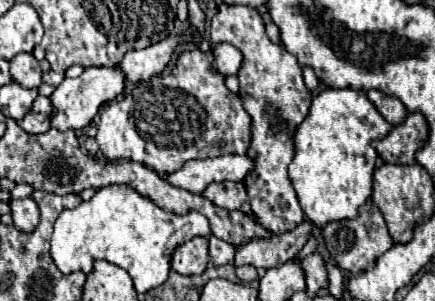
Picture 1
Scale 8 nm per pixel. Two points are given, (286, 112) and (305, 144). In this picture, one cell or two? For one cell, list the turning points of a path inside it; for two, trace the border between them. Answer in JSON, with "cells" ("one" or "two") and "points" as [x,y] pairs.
{"cells":"two","points":[[306,219],[300,207],[296,190],[292,185],[288,167],[292,159],[294,159],[294,133],[308,116],[313,98]]}

